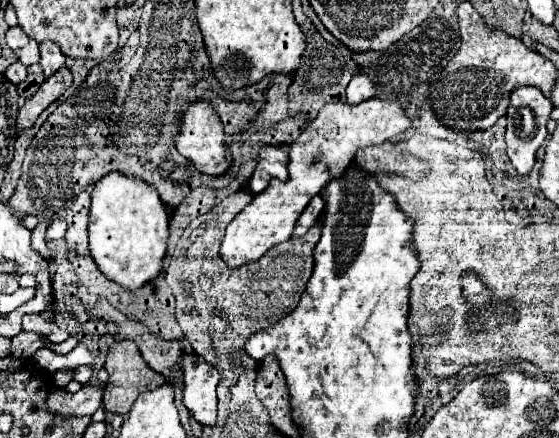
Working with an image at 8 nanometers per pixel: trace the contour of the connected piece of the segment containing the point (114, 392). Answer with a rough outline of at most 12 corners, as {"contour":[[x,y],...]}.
{"contour":[[133,340],[107,352],[103,408],[127,416],[139,394],[167,382]]}

